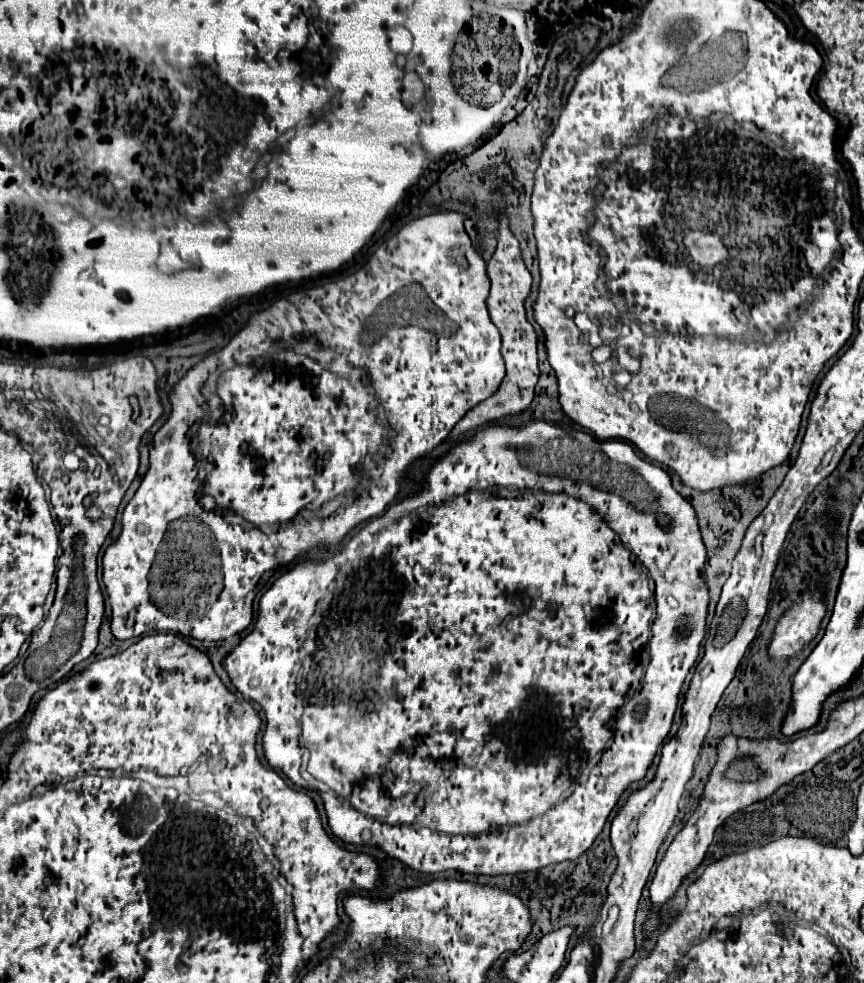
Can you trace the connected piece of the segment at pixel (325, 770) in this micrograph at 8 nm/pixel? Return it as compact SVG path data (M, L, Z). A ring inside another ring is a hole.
M534 421L534 423L528 423L528 425L524 425L524 427L520 427L520 429L510 429L510 427L488 427L488 429L484 429L484 431L480 431L480 433L478 433L478 435L476 435L476 437L472 437L472 439L468 439L468 441L464 441L464 443L460 443L460 445L456 445L456 447L454 447L454 449L452 449L452 451L450 451L450 453L448 453L448 455L444 455L444 457L442 457L442 459L440 459L440 461L438 461L438 463L436 463L436 465L434 465L434 467L431 467L431 468L430 468L430 469L429 469L429 470L428 470L428 473L427 473L427 476L426 476L426 479L425 479L425 483L424 483L424 484L423 484L423 487L422 487L422 491L420 491L420 493L418 493L418 495L414 495L414 497L406 497L406 499L402 499L402 503L398 503L398 505L394 505L394 507L388 507L388 509L386 509L386 511L384 511L384 512L383 512L383 513L382 513L382 514L381 514L381 515L380 515L380 517L375 517L375 518L373 518L373 519L371 519L371 521L368 521L368 522L367 522L367 523L366 523L366 524L365 524L365 525L364 525L364 526L363 526L363 528L362 528L362 531L359 531L359 532L358 532L358 533L357 533L357 534L356 534L356 535L355 535L355 536L353 536L353 537L352 537L352 538L351 538L351 539L350 539L350 543L347 543L347 544L344 544L344 547L340 547L340 548L339 548L339 547L338 547L338 548L337 548L337 549L336 549L336 550L330 550L330 551L329 551L329 552L328 552L328 554L329 554L329 557L327 557L327 558L324 558L324 559L320 559L320 560L313 560L313 559L305 559L305 560L303 560L303 561L300 561L300 562L298 562L298 565L296 565L296 567L294 567L294 569L292 569L292 571L288 571L288 573L284 573L284 575L282 575L282 577L278 577L278 579L276 579L276 581L274 581L274 585L272 585L272 587L270 587L270 589L268 589L268 591L266 591L266 593L264 593L264 595L262 595L262 599L260 599L260 613L258 613L258 621L256 621L256 625L254 625L254 631L252 631L252 633L250 633L250 635L246 635L246 637L244 637L244 639L242 639L242 643L240 643L240 645L238 645L238 647L236 647L236 649L234 649L234 651L232 651L232 653L230 653L230 655L228 655L228 657L226 657L226 671L228 671L228 675L230 675L230 681L232 681L232 685L234 685L234 687L236 687L236 689L238 689L238 691L240 691L240 693L242 693L242 695L244 695L244 697L246 697L246 699L252 699L252 701L258 701L258 703L260 703L260 705L262 705L262 709L264 709L264 713L266 713L266 731L264 731L264 757L266 757L266 761L268 761L268 763L270 763L270 765L272 765L272 767L274 767L274 769L280 769L280 771L284 771L284 773L286 773L286 775L288 775L288 777L290 777L290 779L292 779L292 781L294 781L294 783L296 783L296 785L302 785L302 787L304 787L304 785L306 785L306 781L304 781L304 777L302 777L302 775L300 775L300 767L302 767L302 757L304 757L304 747L306 747L306 749L308 749L308 751L310 751L310 761L308 761L308 773L310 773L310 775L314 775L314 777L316 777L316 779L318 779L318 781L322 781L322 783L324 783L324 785L328 785L328 793L322 793L322 799L324 799L324 807L326 807L326 815L328 815L328 825L330 825L330 829L332 829L332 833L334 833L334 835L336 835L336 837L338 837L338 839L342 839L342 841L346 841L346 843L356 843L356 845L380 845L380 847L382 847L382 849L384 849L384 851L386 851L386 853L388 853L388 855L390 855L390 857L396 857L396 859L400 859L400 861L402 861L402 863L404 863L404 865L408 865L408 867L412 867L412 869L416 869L416 871L424 871L424 873L440 873L440 871L448 871L448 869L456 869L456 871L462 871L462 873L472 873L472 875L504 875L504 874L516 874L516 873L518 873L518 871L534 871L534 869L540 869L540 867L546 867L546 865L550 865L550 863L560 863L560 861L570 861L570 859L576 859L576 857L578 857L578 855L582 855L582 853L584 853L584 851L586 851L586 849L588 849L588 847L590 847L590 845L592 845L592 841L594 841L594 839L596 839L596 837L598 837L598 833L600 833L600 831L602 831L602 827L604 827L604 823L606 823L606 817L608 817L608 815L610 815L610 811L612 811L612 809L614 809L614 805L616 805L616 801L618 801L618 797L620 797L620 795L622 795L622 791L624 791L624 789L626 789L626 787L628 787L628 785L630 785L630 783L634 783L634 781L638 781L638 779L642 779L642 777L644 777L644 775L646 775L646 771L648 771L648 767L650 767L650 763L652 763L652 759L654 759L654 755L656 755L656 751L658 751L658 749L660 749L660 745L662 745L662 741L664 741L664 739L666 739L666 735L668 735L668 731L670 731L670 727L672 727L672 719L674 719L674 711L676 711L676 705L678 705L678 693L680 693L680 691L682 691L682 685L684 685L684 679L686 679L686 673L688 673L688 669L690 669L690 667L692 667L692 665L694 665L694 661L696 661L696 657L698 657L698 651L700 651L700 641L702 641L702 639L704 639L704 631L706 631L706 613L708 613L708 599L710 599L710 597L708 597L708 587L706 587L706 581L704 581L704 561L706 561L706 547L704 547L704 543L702 543L702 537L700 537L700 531L698 531L698 521L696 521L696 515L694 515L694 509L692 509L692 505L690 505L690 503L688 503L688 501L686 501L686 499L684 499L684 497L682 497L682 495L678 495L678 493L676 493L676 491L674 491L674 487L672 487L672 481L670 481L670 475L668 475L668 473L666 473L666 471L664 471L664 469L662 469L662 467L658 467L658 465L654 465L654 463L648 463L648 461L644 461L644 459L642 459L642 457L640 457L640 455L638 455L638 453L634 453L634 447L632 447L632 445L628 445L628 443L626 443L626 441L606 441L606 443L602 443L602 449L604 449L604 455L602 455L602 451L600 451L600 443L592 443L592 435L590 435L590 433L584 433L584 431L580 431L580 433L576 433L576 435L570 435L570 433L568 433L568 431L564 431L564 429L558 429L558 427L554 427L554 425L550 425L550 423L544 423L544 421ZM542 451L572 451L572 453L562 453L562 455L554 455L554 457L558 457L558 467L556 467L556 459L554 459L554 471L552 471L552 467L550 467L550 465L546 465L546 467L542 467L542 461L540 461L540 457L542 457L542 455L540 455L540 453L542 453ZM584 471L592 471L592 479L584 479ZM594 483L596 483L596 485L598 485L598 487L600 487L600 485L602 485L602 487L612 487L612 489L616 489L616 493L620 493L620 495L622 495L622 497L620 497L620 495L616 495L616 493L612 493L612 491L604 491L604 489L598 489L598 487L594 487ZM658 515L666 515L666 517L670 517L670 523L668 523L668 525L660 525L660 523L658 523ZM648 579L654 579L654 583L656 583L656 591L654 591L654 599L656 599L656 603L652 603L652 601L650 601L650 587L648 587ZM302 645L304 645L304 657L302 657L302 669L300 669L300 659L298 659L298 651L300 651L300 647L302 647ZM298 669L300 669L300 675L298 675L298 695L300 695L300 697L302 697L302 703L304 703L304 707L302 707L302 703L300 703L300 701L298 701L298 699L296 699L296 673L298 673ZM586 705L588 705L588 711L592 711L592 719L572 719L572 723L570 723L570 727L566 727L566 723L568 723L568 719L566 719L566 717L574 717L574 715L580 715L580 713L586 713ZM348 707L350 707L350 713L352 713L352 711L356 711L356 709L358 709L358 711L362 711L362 713L360 713L360 715L350 715L350 713L348 713ZM300 715L302 715L302 745L304 745L304 747L300 747L300 741L298 741L298 739L300 739ZM594 759L598 759L598 763L596 763L596 765L594 765L594 767L592 767L592 761L594 761Z

